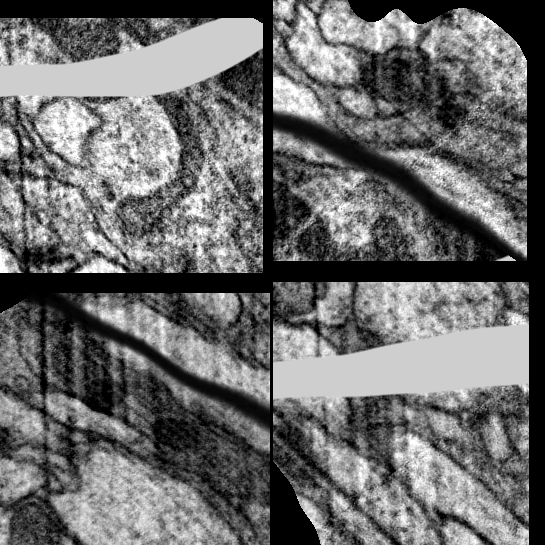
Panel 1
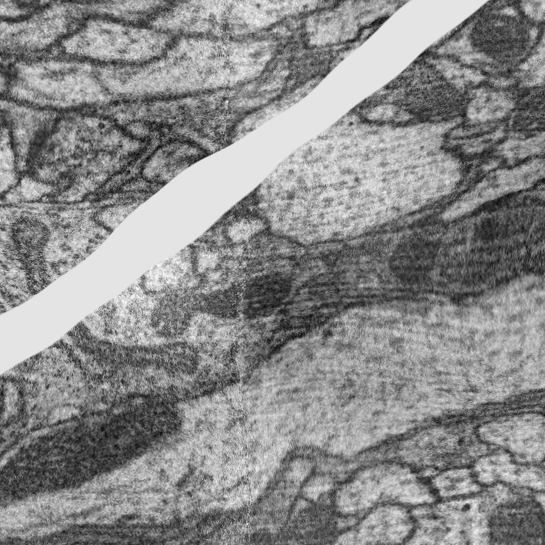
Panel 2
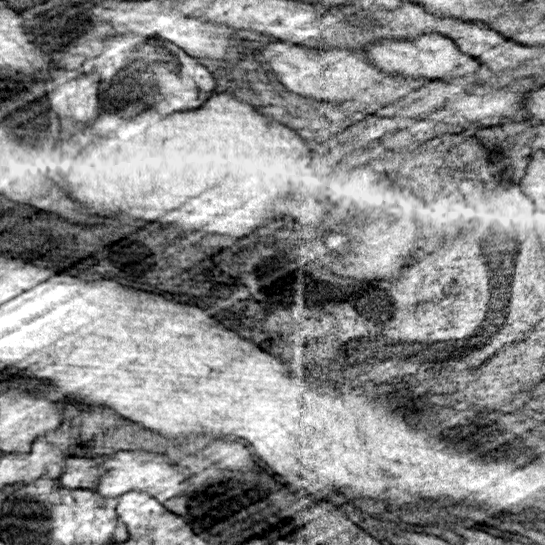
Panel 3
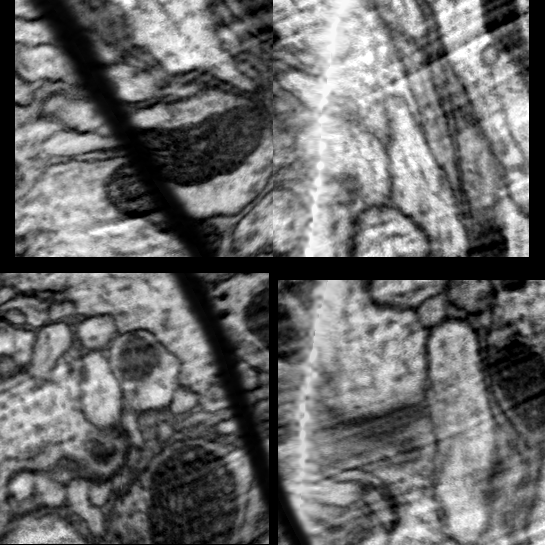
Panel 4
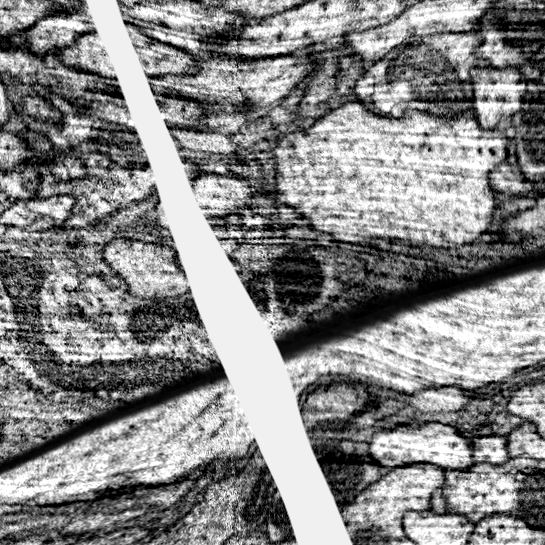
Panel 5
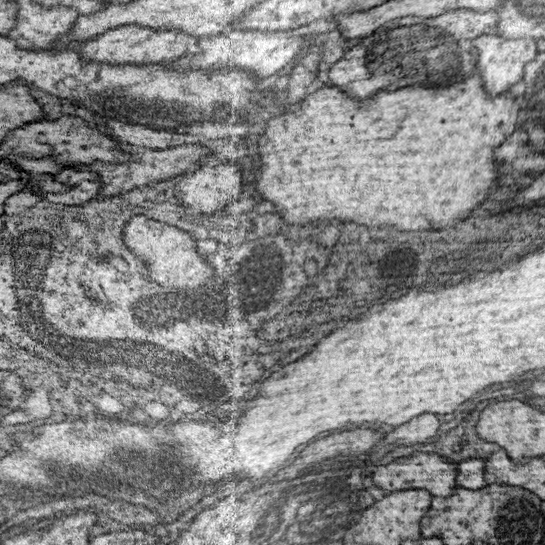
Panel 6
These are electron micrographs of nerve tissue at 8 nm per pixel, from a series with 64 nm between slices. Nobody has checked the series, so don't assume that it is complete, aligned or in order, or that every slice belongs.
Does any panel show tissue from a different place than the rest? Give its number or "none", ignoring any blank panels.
4

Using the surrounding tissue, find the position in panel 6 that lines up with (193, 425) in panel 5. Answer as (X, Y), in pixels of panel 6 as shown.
(197, 458)

